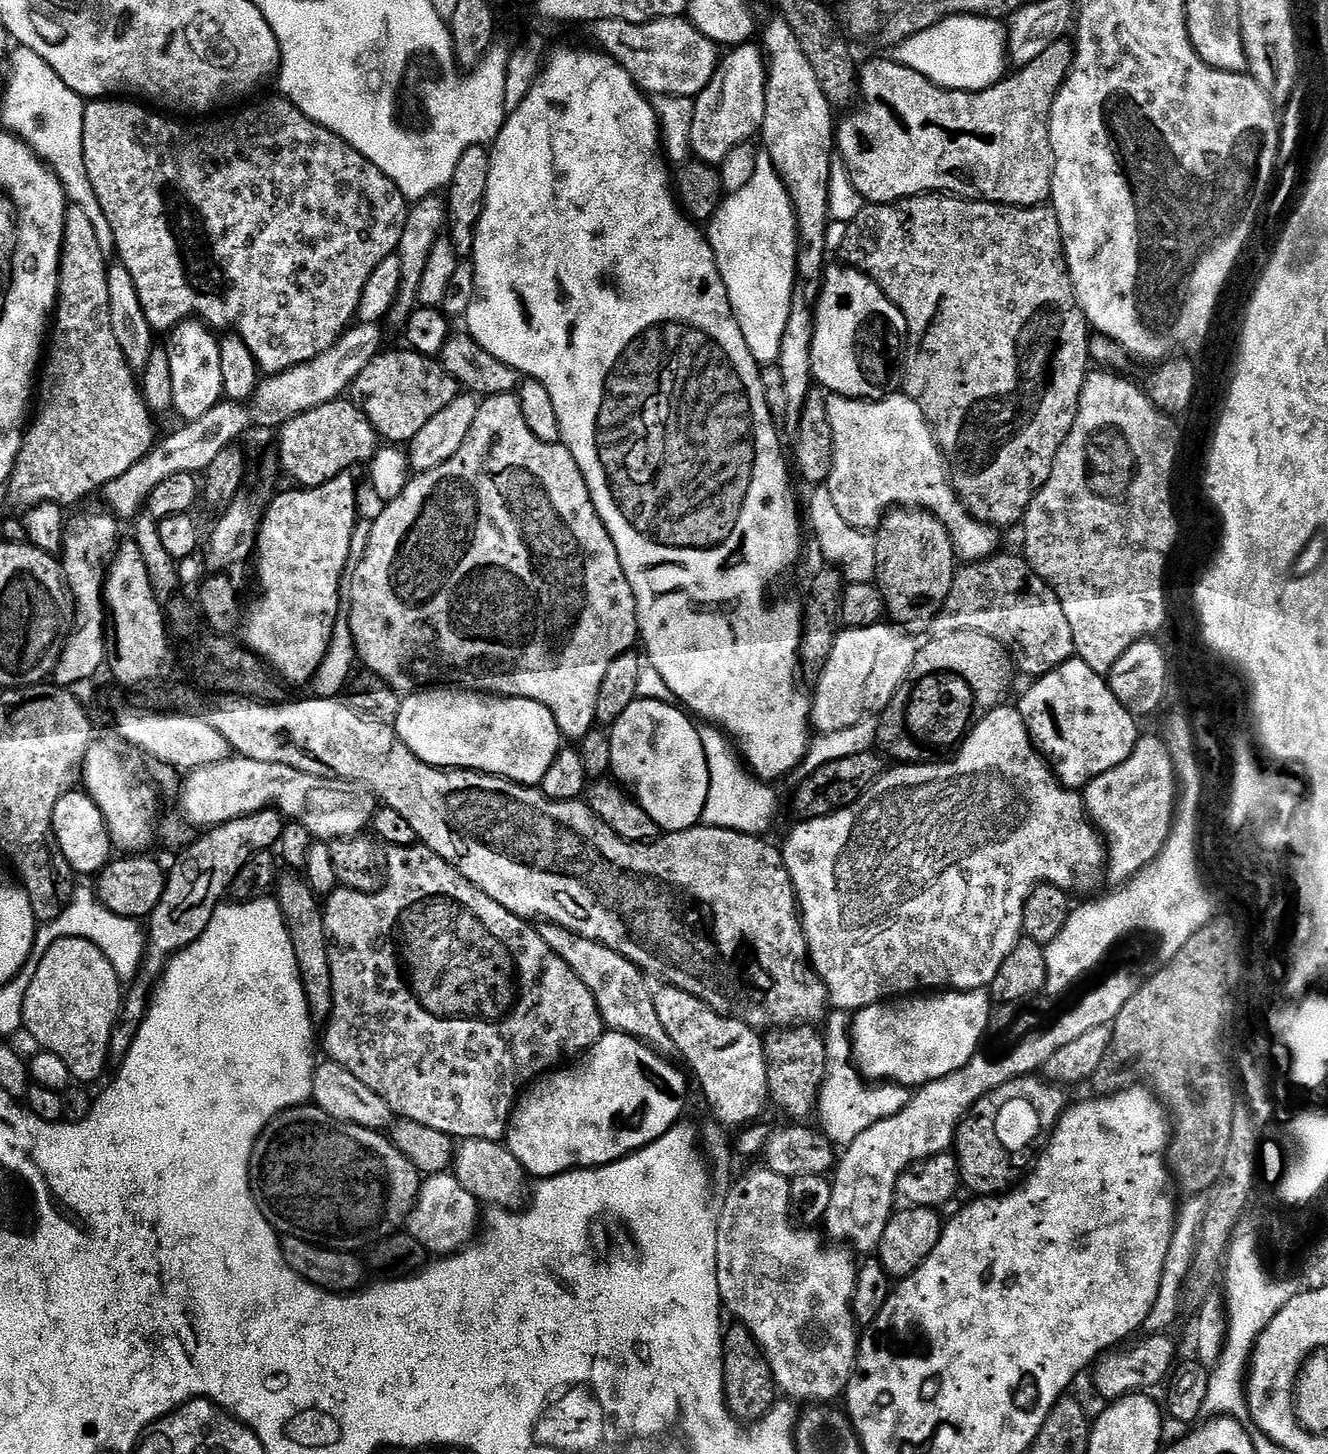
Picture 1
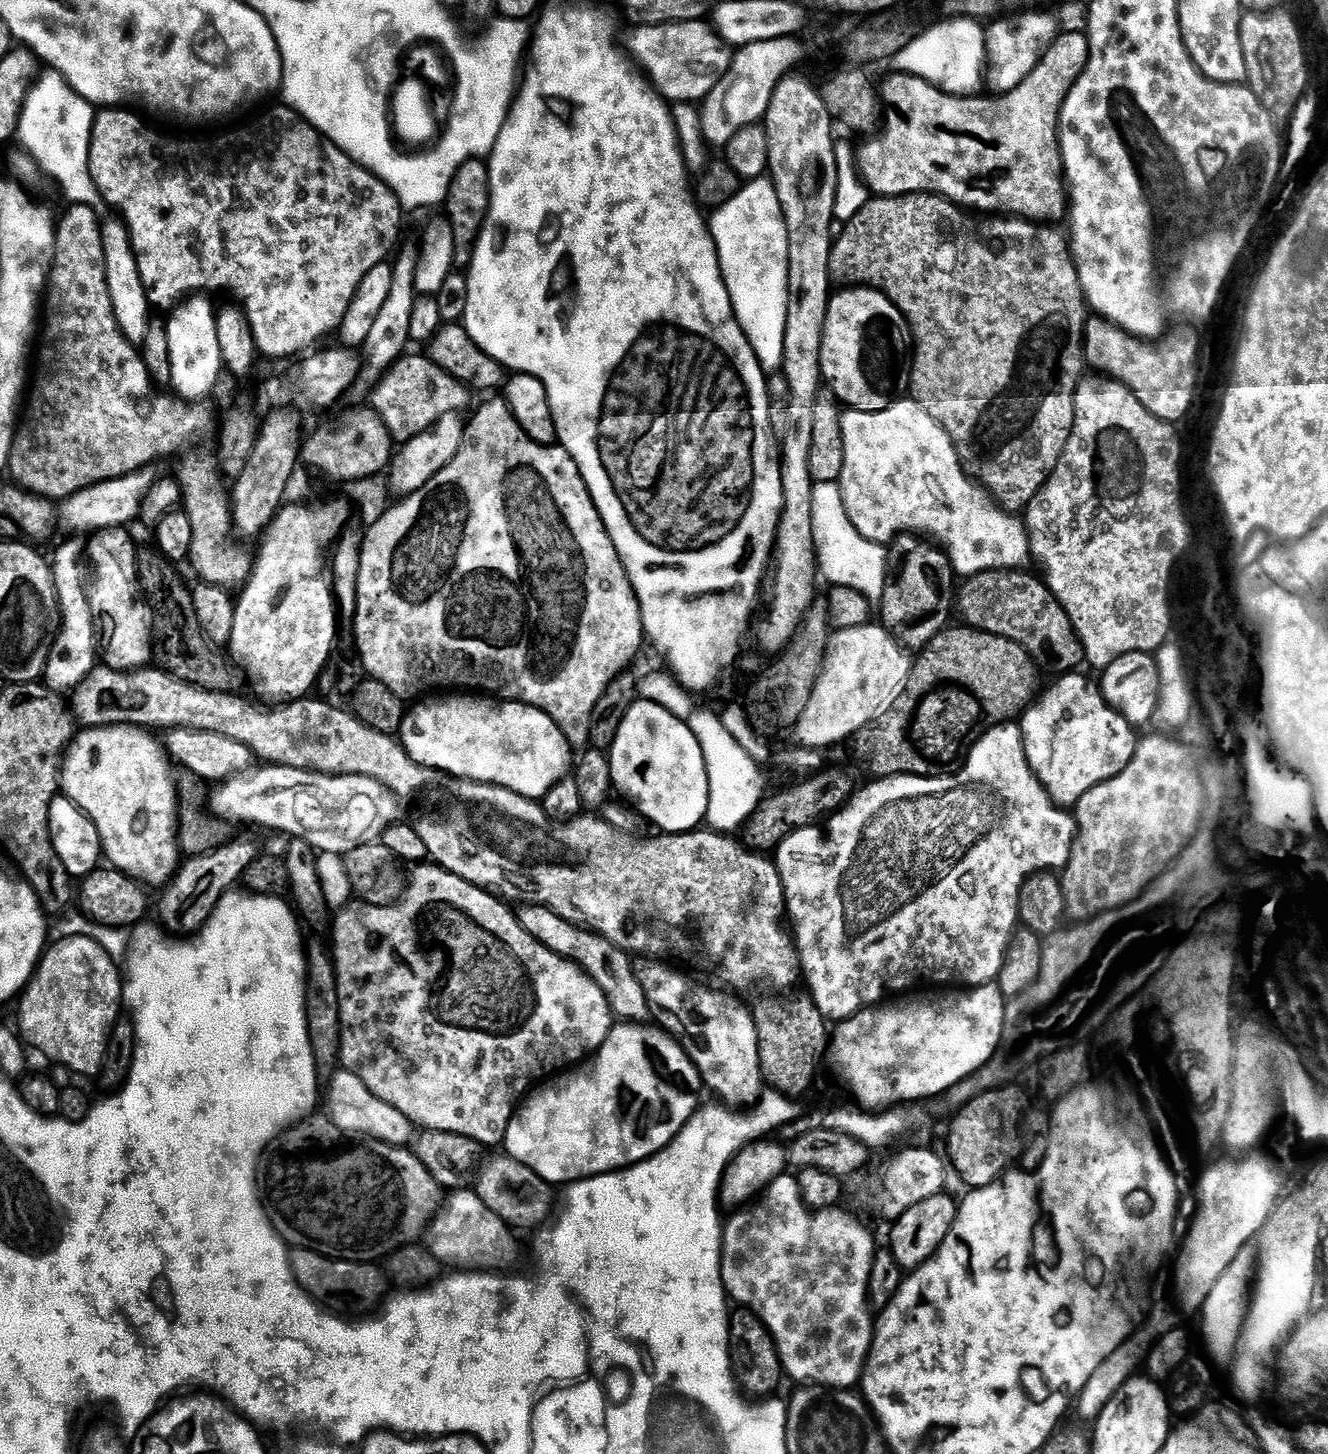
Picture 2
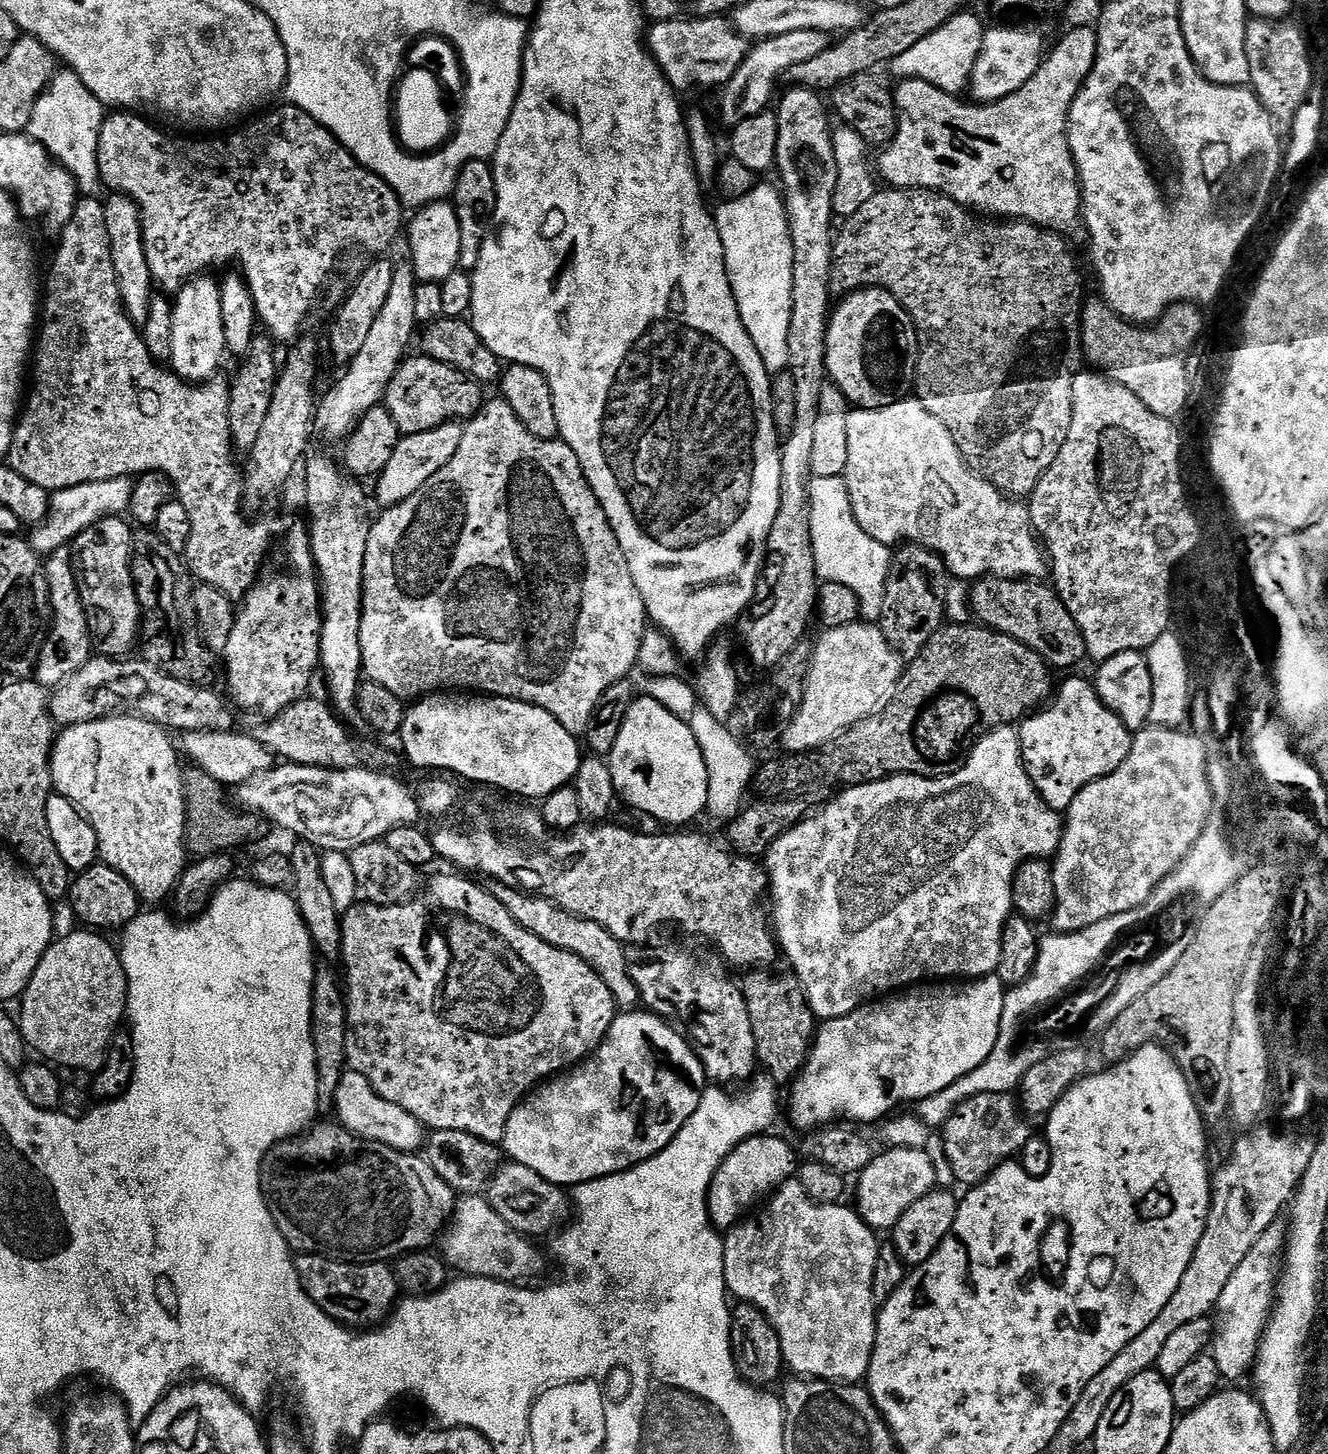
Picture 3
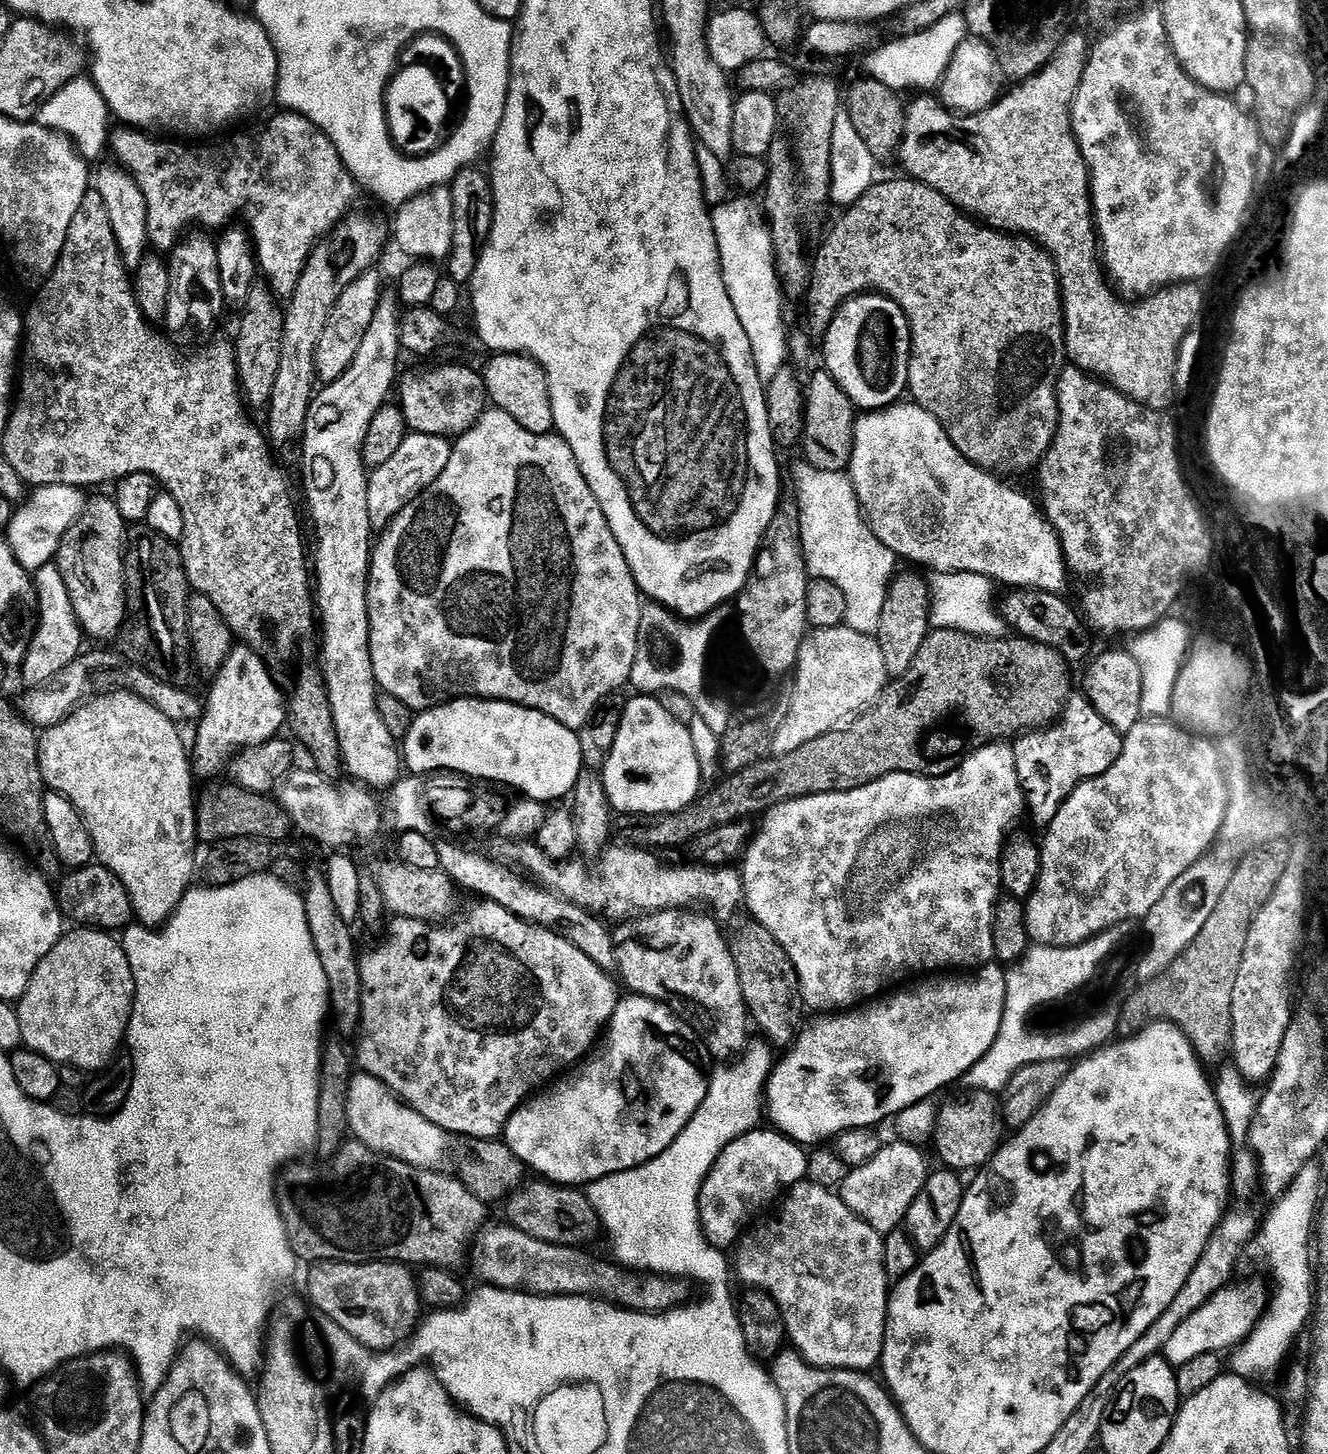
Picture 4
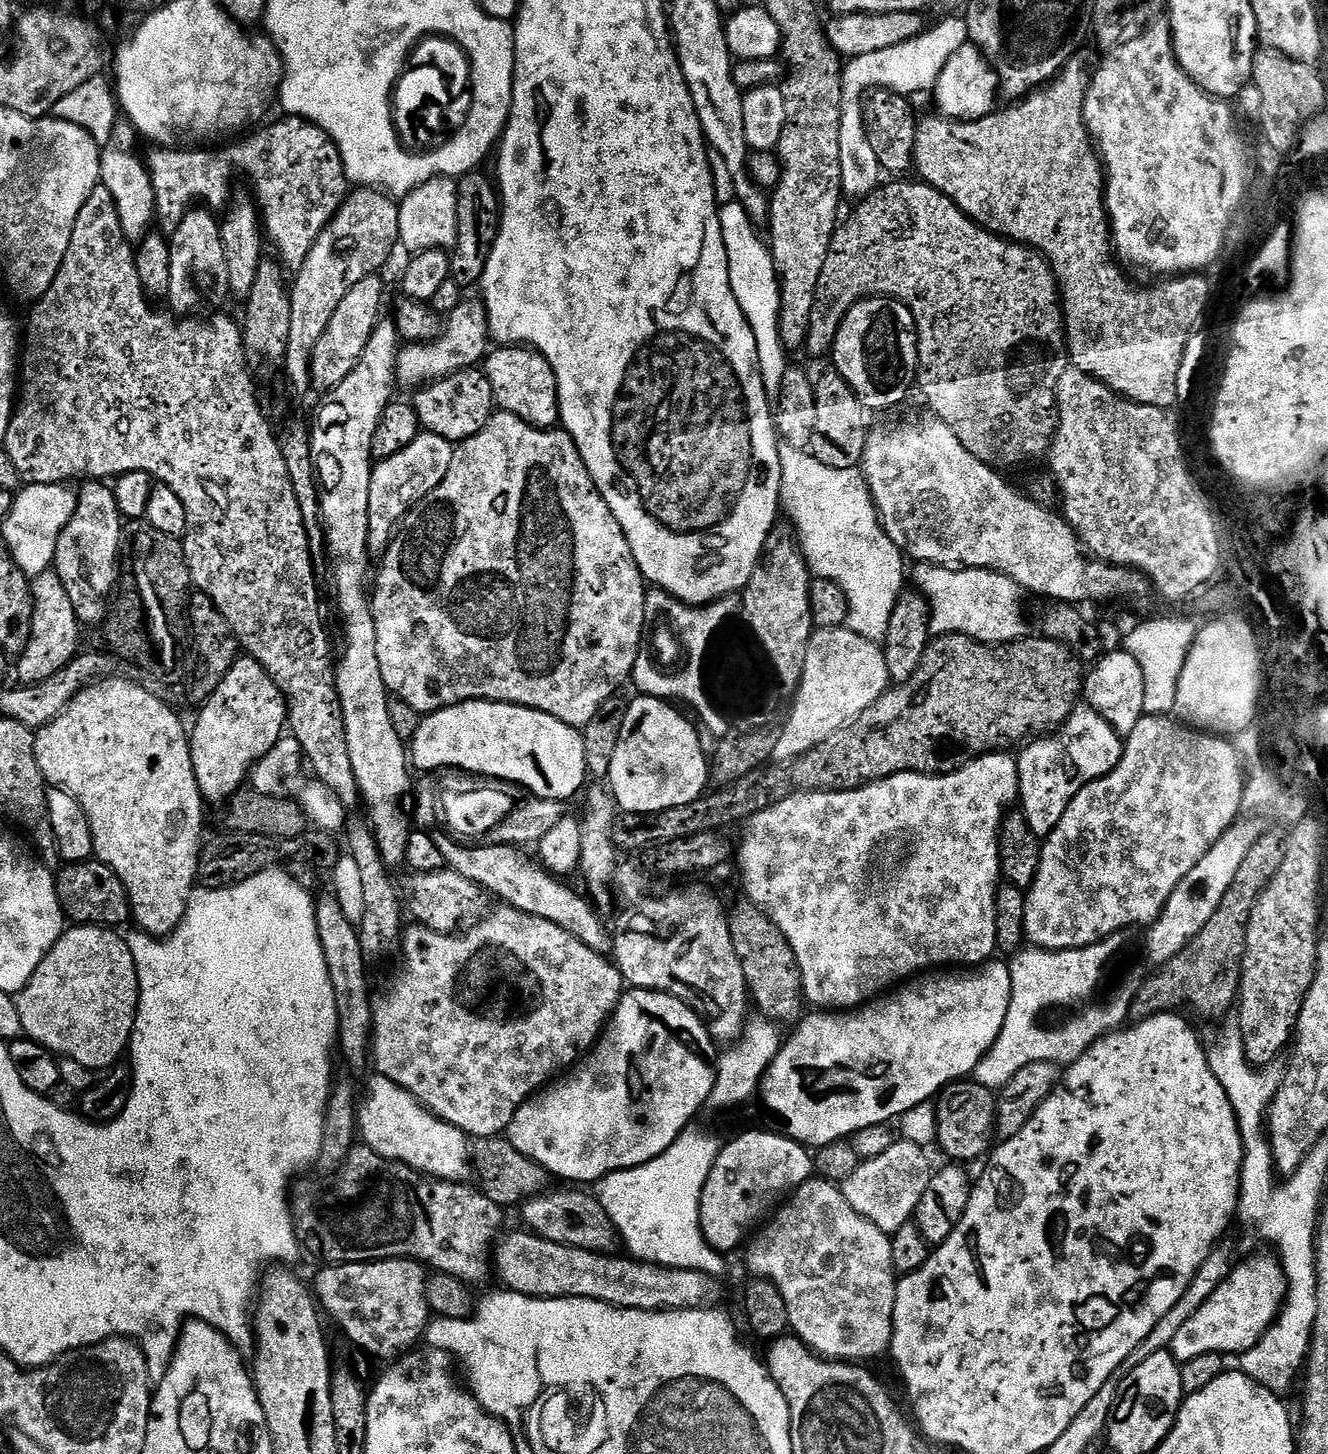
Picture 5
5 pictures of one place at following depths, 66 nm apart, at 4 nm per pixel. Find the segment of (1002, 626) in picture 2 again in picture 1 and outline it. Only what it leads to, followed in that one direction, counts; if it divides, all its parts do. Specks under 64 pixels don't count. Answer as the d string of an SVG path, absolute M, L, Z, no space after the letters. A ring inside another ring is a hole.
M997 554L957 567L944 605L931 622L932 636L962 630L990 634L1008 649L1012 663L1028 678L1039 678L1076 656L1074 630L1062 610L1058 594L1033 570L1023 555ZM965 567L965 568L964 568Z

